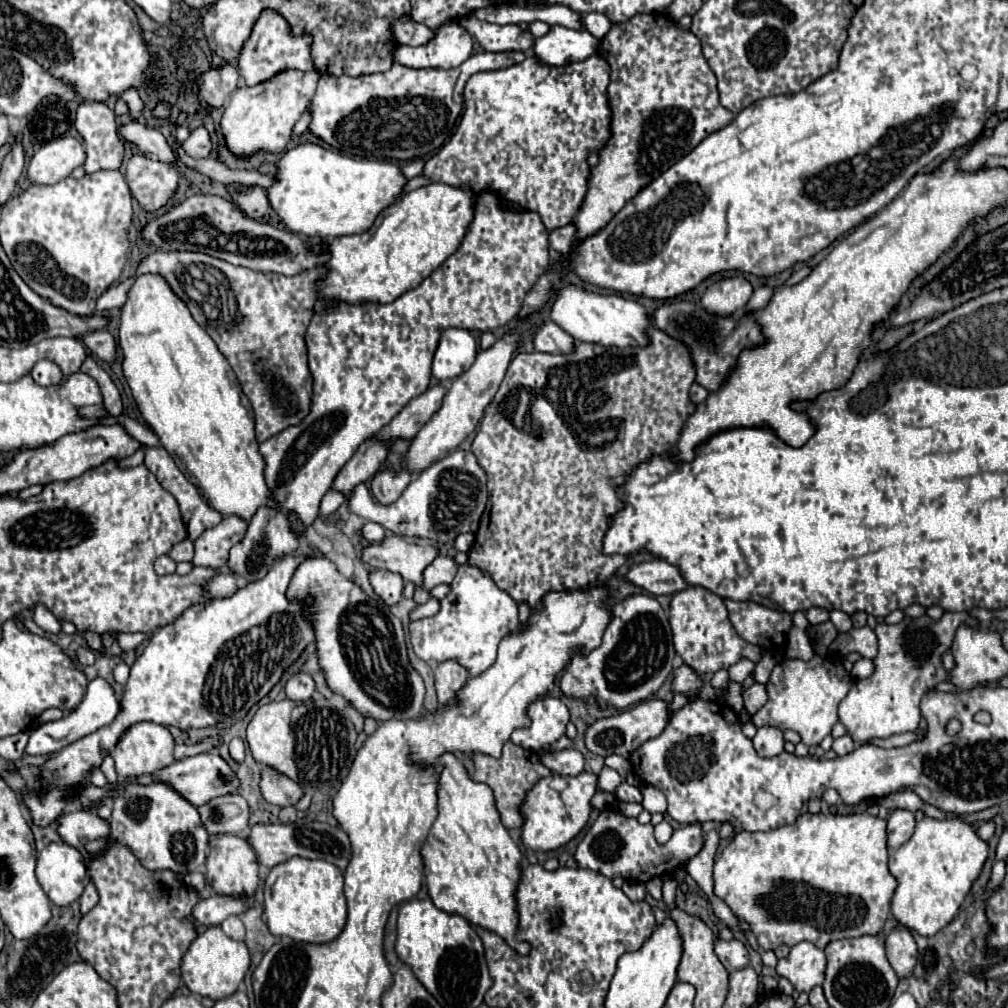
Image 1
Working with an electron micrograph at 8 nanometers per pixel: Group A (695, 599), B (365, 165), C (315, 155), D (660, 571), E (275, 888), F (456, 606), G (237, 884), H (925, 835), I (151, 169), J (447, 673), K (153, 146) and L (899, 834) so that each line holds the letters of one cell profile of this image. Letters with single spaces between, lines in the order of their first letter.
A
B C
D
E
F
G
H
I
J
K
L

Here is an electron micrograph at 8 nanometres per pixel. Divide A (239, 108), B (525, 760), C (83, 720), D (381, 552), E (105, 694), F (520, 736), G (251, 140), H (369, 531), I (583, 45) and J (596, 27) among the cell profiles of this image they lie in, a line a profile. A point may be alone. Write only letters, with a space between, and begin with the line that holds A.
A G
B
C E
D
F
H
I
J

